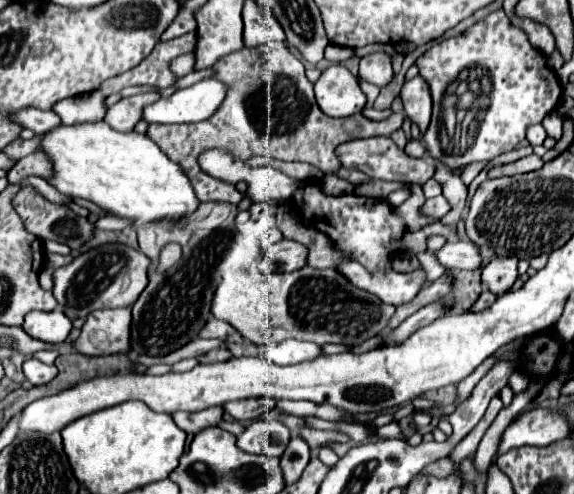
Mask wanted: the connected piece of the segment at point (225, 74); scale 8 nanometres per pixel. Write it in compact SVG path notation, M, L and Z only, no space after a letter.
M268 42L260 48L242 48L220 58L212 66L212 78L226 84L226 100L208 118L208 122L198 124L150 124L148 138L152 138L162 152L166 152L174 162L182 164L184 172L194 184L194 192L200 202L230 202L238 204L242 200L235 185L218 182L206 176L198 168L198 154L206 148L224 146L234 150L242 158L256 154L286 160L286 162L308 162L318 166L324 174L334 174L340 170L340 160L334 158L336 146L354 138L370 136L390 136L404 122L404 112L392 114L386 120L370 120L362 114L352 114L348 118L326 116L314 98L314 84L306 78L304 66L288 50L284 42Z

